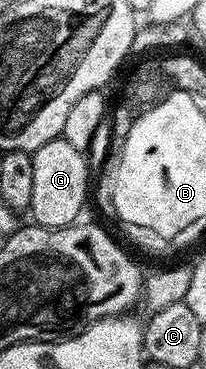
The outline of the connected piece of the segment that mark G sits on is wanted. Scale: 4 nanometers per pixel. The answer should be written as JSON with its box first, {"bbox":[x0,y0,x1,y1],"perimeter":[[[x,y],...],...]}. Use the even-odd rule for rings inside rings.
{"bbox":[27,138,88,230],"perimeter":[[[65,138],[50,140],[42,148],[31,153],[34,164],[34,185],[30,191],[30,204],[27,213],[32,214],[31,221],[37,226],[57,230],[73,225],[84,210],[84,201],[88,198],[88,162],[85,151],[72,147]]]}

